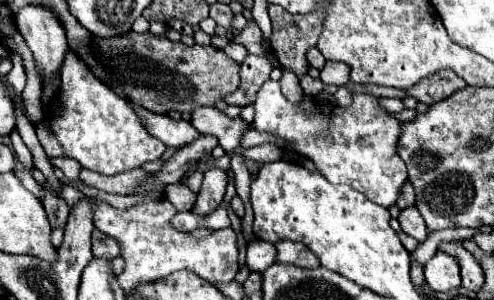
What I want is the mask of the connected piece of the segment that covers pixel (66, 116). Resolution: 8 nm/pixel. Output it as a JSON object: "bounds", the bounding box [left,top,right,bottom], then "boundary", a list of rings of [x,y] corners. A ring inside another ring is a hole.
{"bounds":[49,50,167,176],"boundary":[[[72,50],[65,55],[60,77],[61,98],[53,116],[49,116],[49,126],[63,146],[63,156],[77,160],[83,168],[93,172],[115,176],[141,168],[145,162],[153,162],[165,154],[167,146],[145,130],[131,104],[117,96],[109,86],[101,84]]]}

